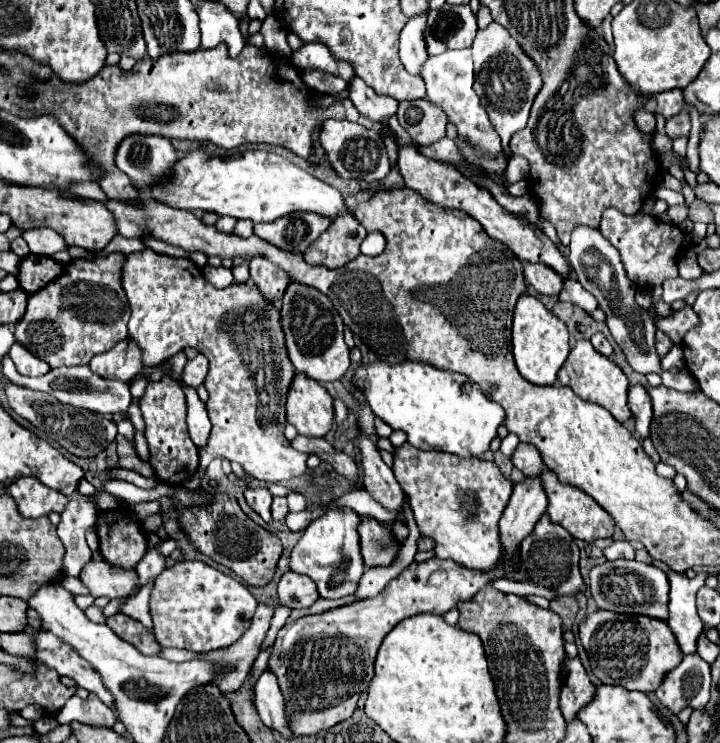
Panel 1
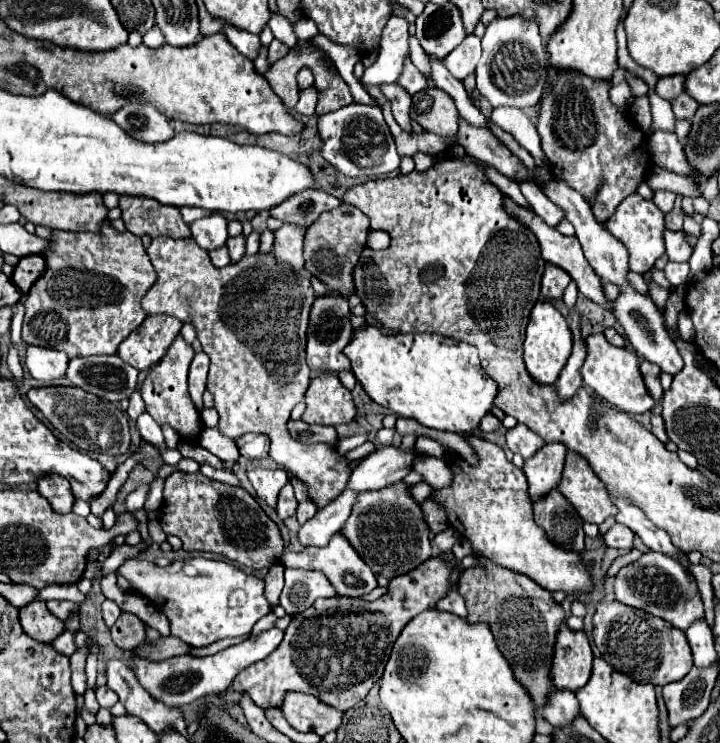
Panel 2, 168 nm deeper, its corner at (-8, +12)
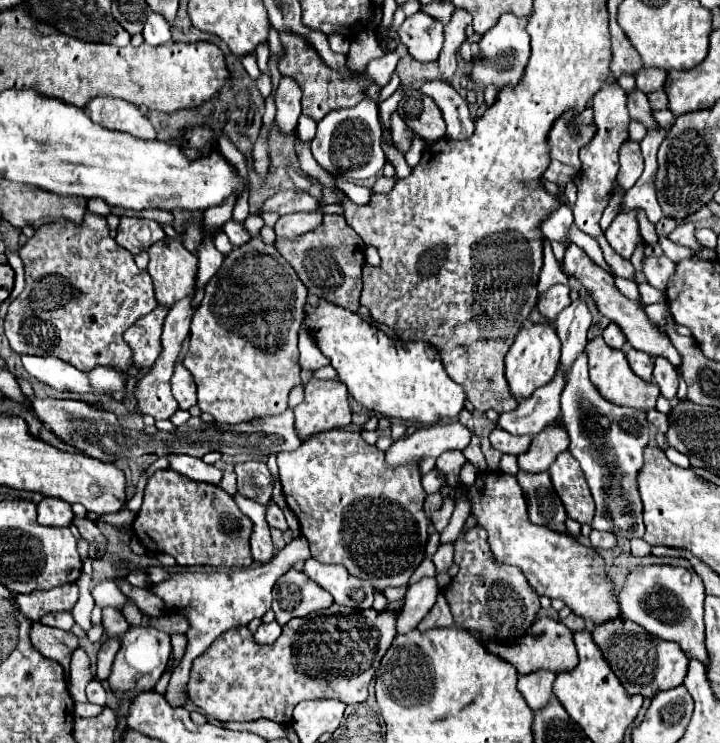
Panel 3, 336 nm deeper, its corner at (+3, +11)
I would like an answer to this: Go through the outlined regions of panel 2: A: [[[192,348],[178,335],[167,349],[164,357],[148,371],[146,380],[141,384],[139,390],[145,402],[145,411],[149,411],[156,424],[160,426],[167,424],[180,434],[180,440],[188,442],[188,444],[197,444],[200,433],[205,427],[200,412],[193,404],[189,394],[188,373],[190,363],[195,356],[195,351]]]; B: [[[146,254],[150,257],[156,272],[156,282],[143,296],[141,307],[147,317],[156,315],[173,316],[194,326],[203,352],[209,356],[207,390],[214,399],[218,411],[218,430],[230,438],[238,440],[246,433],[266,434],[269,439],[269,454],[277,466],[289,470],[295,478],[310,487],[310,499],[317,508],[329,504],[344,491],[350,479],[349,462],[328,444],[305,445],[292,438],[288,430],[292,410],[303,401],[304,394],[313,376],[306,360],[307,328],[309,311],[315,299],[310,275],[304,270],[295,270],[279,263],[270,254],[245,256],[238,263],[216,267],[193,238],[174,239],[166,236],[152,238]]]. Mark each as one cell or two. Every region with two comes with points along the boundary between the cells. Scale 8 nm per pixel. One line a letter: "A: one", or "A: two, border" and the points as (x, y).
A: one
B: one

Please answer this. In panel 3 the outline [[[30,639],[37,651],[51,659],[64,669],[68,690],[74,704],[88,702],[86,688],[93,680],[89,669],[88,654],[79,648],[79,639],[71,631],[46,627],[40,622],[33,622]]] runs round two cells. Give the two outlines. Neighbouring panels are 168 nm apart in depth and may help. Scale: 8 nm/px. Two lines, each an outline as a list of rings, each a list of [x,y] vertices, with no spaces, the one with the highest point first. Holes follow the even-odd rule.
[[[33,622],[30,639],[37,651],[51,659],[64,669],[66,681],[70,682],[70,656],[79,648],[79,639],[71,631],[46,627]]]
[[[80,648],[74,650],[70,656],[70,682],[68,690],[74,704],[88,702],[86,688],[88,683],[93,680],[91,669],[89,669],[88,654]]]

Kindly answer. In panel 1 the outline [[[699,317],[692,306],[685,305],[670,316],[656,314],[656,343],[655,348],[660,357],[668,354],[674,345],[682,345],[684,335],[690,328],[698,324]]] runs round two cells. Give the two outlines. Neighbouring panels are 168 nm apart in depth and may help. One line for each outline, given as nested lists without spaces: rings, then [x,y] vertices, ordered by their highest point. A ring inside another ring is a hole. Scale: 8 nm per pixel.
[[[685,305],[677,312],[673,311],[670,316],[658,316],[656,314],[656,329],[664,332],[669,340],[675,345],[682,345],[684,335],[690,328],[698,324],[699,317],[695,314],[692,306]]]
[[[657,330],[655,340],[655,348],[660,357],[668,354],[675,345],[672,340],[669,340],[668,336],[664,335],[664,332],[661,332],[661,330]]]

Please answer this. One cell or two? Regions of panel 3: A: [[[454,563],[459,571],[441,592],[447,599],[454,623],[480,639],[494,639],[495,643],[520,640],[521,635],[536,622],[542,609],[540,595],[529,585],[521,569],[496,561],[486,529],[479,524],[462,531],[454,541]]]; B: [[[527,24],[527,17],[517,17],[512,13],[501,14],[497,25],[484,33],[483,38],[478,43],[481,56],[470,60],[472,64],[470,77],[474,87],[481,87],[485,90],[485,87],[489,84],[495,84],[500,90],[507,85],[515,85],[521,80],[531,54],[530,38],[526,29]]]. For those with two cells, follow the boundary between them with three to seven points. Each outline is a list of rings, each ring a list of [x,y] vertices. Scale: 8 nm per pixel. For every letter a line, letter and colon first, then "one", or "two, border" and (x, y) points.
A: one
B: one

